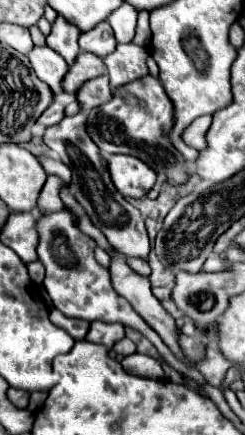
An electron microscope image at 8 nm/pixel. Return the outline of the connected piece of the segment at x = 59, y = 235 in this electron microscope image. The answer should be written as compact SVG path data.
M67 209L45 215L37 221L37 231L39 231L39 261L45 265L45 281L43 287L49 293L53 307L59 309L65 317L75 317L75 319L85 319L85 321L109 321L109 323L123 323L129 325L137 331L141 331L161 353L161 357L181 374L186 375L198 384L206 383L204 376L195 368L184 365L169 350L169 347L161 341L161 337L139 317L139 313L131 307L131 303L121 297L109 279L109 269L99 265L93 257L95 241L79 231L75 223L71 221L71 213Z

